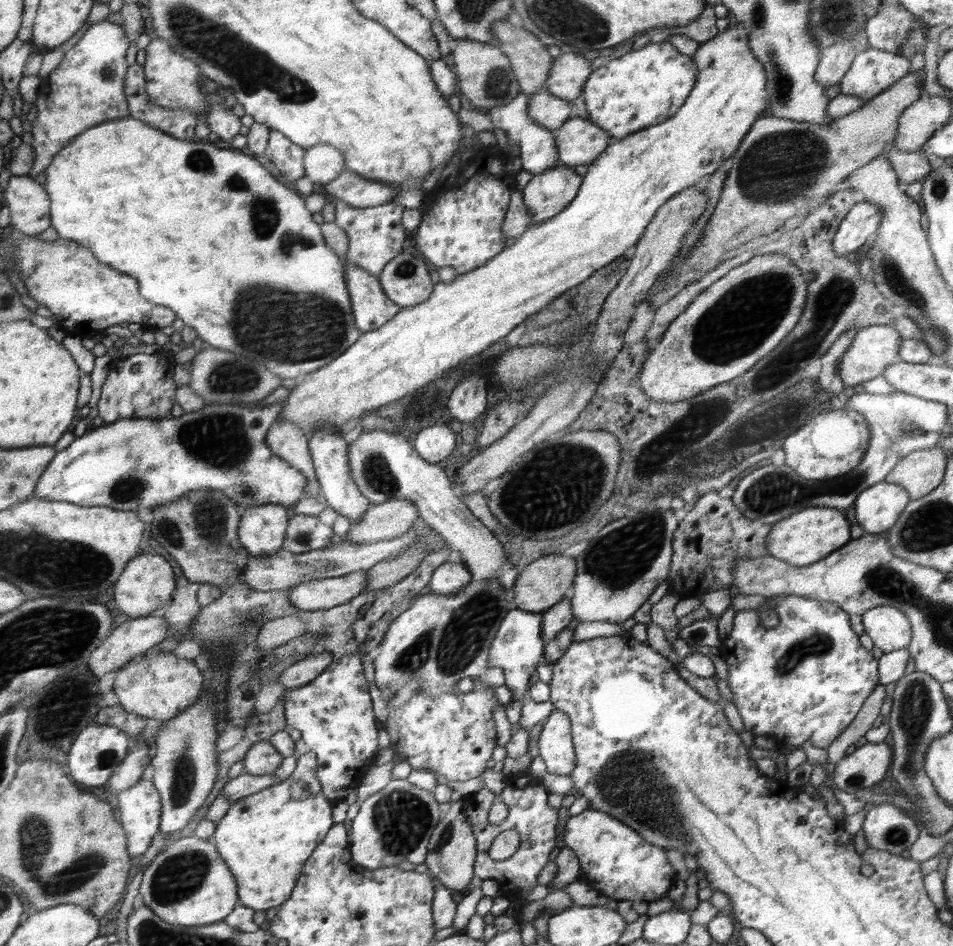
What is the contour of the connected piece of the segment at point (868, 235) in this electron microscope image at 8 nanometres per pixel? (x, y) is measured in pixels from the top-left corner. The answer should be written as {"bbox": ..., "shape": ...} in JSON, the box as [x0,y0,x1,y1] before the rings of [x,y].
{"bbox":[834,201,882,256],"shape":[[[872,201],[859,202],[850,210],[834,238],[837,255],[853,256],[865,242],[869,242],[880,227],[882,213]]]}

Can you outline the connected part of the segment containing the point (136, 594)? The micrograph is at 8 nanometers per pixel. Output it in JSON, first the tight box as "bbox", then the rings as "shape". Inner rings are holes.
{"bbox":[115,552,176,618],"shape":[[[144,552],[127,567],[117,582],[115,600],[122,612],[132,618],[145,617],[156,613],[174,598],[176,592],[176,574],[174,566],[158,553]]]}

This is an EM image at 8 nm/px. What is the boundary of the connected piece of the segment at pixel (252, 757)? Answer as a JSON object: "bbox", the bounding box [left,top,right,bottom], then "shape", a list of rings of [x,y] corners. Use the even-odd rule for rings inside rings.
{"bbox":[242,741,283,776],"shape":[[[260,741],[248,749],[242,762],[244,772],[262,776],[263,774],[274,775],[283,759],[283,755],[276,750],[275,746],[272,746],[270,741]]]}

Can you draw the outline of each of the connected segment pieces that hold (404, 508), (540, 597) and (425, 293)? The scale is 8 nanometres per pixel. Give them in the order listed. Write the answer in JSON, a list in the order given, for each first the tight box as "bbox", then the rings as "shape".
[{"bbox":[346,499,419,544],"shape":[[[389,499],[380,505],[372,505],[359,523],[350,525],[346,542],[372,544],[392,540],[407,533],[419,520],[418,507],[412,501]]]},{"bbox":[513,554,578,613],"shape":[[[549,554],[534,560],[524,571],[520,571],[513,587],[514,608],[543,613],[568,596],[578,573],[574,558]]]},{"bbox":[377,251,434,308],"shape":[[[417,251],[403,252],[393,258],[377,277],[392,302],[402,308],[416,306],[432,294],[434,285],[430,265]]]}]

